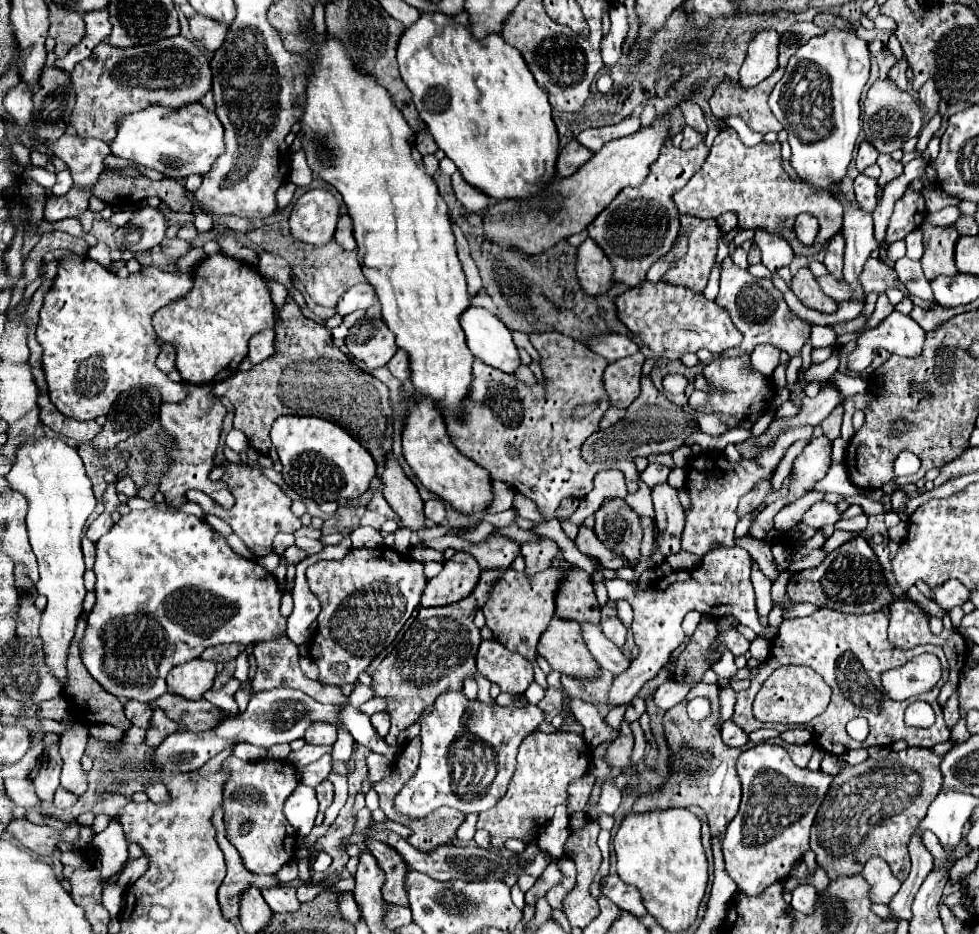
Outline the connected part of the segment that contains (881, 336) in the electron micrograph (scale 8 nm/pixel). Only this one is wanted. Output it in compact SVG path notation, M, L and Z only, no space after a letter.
M892 311L884 321L880 321L872 329L864 329L856 337L856 349L848 353L848 369L850 371L864 371L876 351L886 349L896 355L914 357L922 351L924 331L910 315L902 315L900 311Z

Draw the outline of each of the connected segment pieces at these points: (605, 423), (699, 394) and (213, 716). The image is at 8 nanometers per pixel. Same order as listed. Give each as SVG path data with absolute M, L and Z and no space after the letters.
M610 407L606 413L604 413L604 417L600 419L600 429L606 429L606 427L610 427L610 425L614 425L618 419L622 419L624 417L624 411L622 409L614 409L614 407Z
M694 391L694 393L690 395L688 407L690 407L692 411L696 411L698 407L700 407L700 409L706 409L706 407L708 407L706 401L708 401L708 399L706 399L706 393L704 393L704 391Z
M166 693L150 705L160 707L184 731L192 731L192 733L210 731L226 719L222 715L222 711L218 707L214 707L212 703L208 703L206 699L188 701L188 699L180 699L180 695L174 695L174 693Z

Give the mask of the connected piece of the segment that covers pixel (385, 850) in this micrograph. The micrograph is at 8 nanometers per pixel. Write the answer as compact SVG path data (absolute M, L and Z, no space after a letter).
M374 837L366 839L366 845L368 845L368 849L372 851L372 855L378 859L380 867L386 873L386 883L382 887L384 899L388 903L392 903L392 905L410 907L408 895L406 895L406 871L408 871L408 865L404 863L402 855L394 847L390 847L384 841L378 841Z

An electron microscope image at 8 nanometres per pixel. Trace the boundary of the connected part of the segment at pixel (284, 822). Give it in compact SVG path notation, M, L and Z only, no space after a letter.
M226 759L222 769L230 771L224 787L224 823L226 837L238 849L244 867L256 875L274 875L294 855L294 829L282 813L282 805L296 789L296 767L288 761L240 761Z

